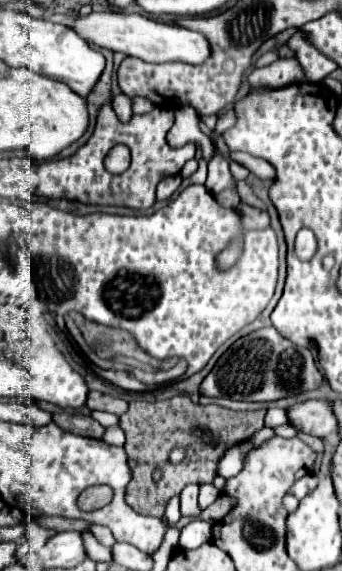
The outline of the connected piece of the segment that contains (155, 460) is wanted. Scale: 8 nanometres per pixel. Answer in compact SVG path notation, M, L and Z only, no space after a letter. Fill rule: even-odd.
M177 395L173 399L167 401L155 401L155 403L147 403L147 401L133 401L129 403L129 409L125 415L119 417L119 425L127 435L127 443L125 443L125 451L127 451L127 459L129 459L129 467L131 467L131 483L127 485L127 495L125 501L141 515L151 515L151 517L163 517L165 513L165 505L173 495L179 495L181 489L189 483L211 483L213 477L217 475L217 459L221 459L221 453L225 453L225 447L231 447L233 443L241 443L243 439L249 439L255 431L259 431L263 427L263 417L265 417L265 409L259 411L231 411L219 405L195 405L191 403L191 399L187 395ZM175 447L183 447L185 449L185 457L181 463L171 463L169 461L169 453ZM161 469L161 481L153 481L153 473Z

